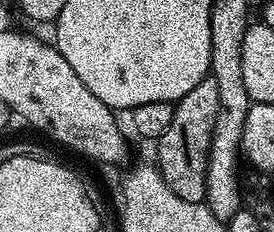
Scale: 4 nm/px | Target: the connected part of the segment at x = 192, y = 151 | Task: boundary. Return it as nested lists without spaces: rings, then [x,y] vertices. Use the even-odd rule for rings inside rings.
[[[210,77],[201,80],[185,97],[175,103],[173,121],[169,129],[157,140],[159,160],[157,166],[165,185],[181,201],[201,203],[207,197],[207,158],[213,141],[213,129],[217,125],[217,81]]]

